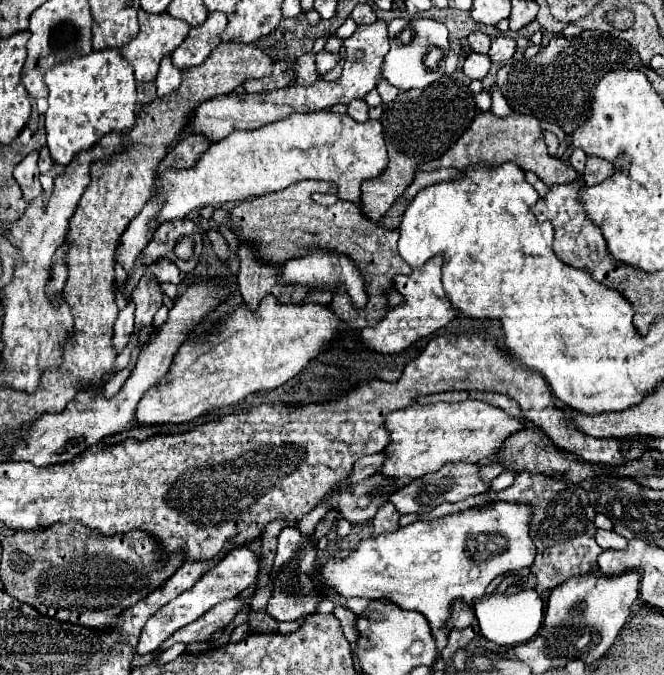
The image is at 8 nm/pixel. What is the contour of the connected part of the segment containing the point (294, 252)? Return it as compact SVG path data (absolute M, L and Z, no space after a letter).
M305 180L295 183L283 191L269 193L251 201L243 201L231 211L231 221L237 227L243 227L243 241L253 243L257 253L265 261L285 263L293 257L303 257L311 251L335 251L347 255L363 275L365 291L369 303L365 309L357 309L351 297L345 293L345 287L339 285L331 301L331 309L351 327L363 327L359 323L377 323L387 311L387 295L383 287L391 287L393 277L399 273L409 273L411 267L401 259L397 251L398 229L383 229L379 223L367 219L361 209L349 201L337 201L335 205L323 207L311 199L313 193L336 193L337 186L326 181Z

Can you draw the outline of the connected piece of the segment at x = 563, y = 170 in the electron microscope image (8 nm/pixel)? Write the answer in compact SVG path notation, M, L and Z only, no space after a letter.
M491 111L479 113L473 121L473 125L457 139L453 149L439 157L437 161L429 161L425 165L417 165L421 171L433 171L439 167L453 167L453 169L465 169L467 165L485 163L485 165L501 165L505 161L517 163L523 171L533 171L547 187L557 183L569 183L577 178L577 172L568 164L556 156L548 153L543 131L539 127L539 121L529 115L509 115L509 117L495 117Z

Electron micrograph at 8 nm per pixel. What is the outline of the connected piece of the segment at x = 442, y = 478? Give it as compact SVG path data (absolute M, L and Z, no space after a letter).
M449 463L449 465L443 465L439 471L435 473L429 473L425 477L419 477L415 481L411 481L409 485L401 487L399 491L395 491L391 495L391 503L395 505L395 509L405 515L405 513L429 513L433 511L437 505L441 503L457 503L461 499L467 499L471 495L479 495L479 493L485 493L489 491L489 481L483 481L479 477L479 469L481 465L477 463Z

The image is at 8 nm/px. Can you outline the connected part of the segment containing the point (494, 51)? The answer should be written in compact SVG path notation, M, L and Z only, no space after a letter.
M497 37L497 39L493 39L487 55L489 55L491 63L505 63L513 57L513 53L515 53L515 39Z

